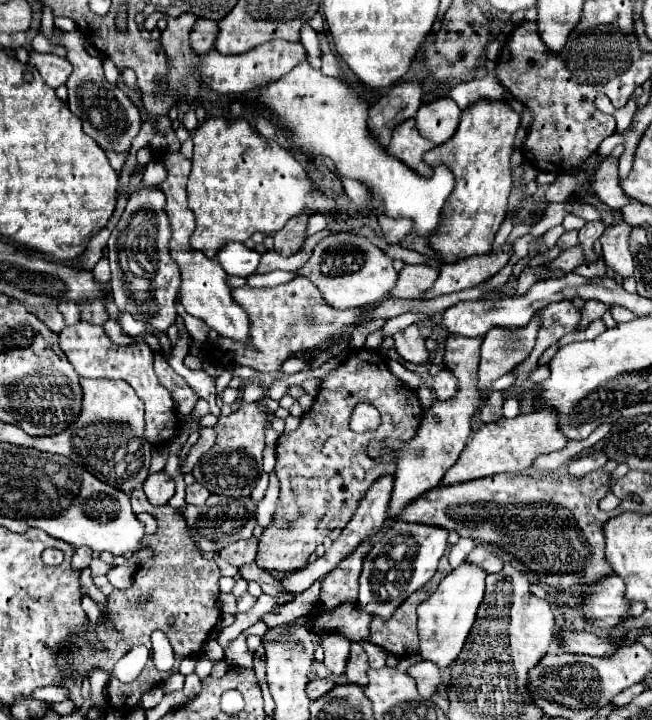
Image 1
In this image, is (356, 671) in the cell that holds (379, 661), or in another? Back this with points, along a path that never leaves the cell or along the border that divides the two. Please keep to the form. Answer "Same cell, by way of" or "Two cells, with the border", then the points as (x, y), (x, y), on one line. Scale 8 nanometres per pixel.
Two cells, with the border (362, 643), (363, 648), (365, 649), (367, 656), (369, 657), (370, 669)

